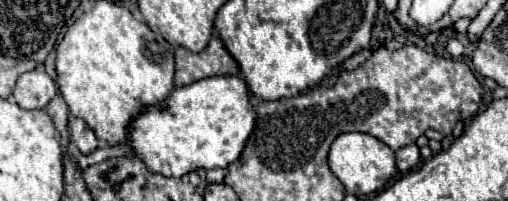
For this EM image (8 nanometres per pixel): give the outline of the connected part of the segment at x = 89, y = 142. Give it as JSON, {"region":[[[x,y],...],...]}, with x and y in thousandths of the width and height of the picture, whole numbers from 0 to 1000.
{"region":[[[136,582],[132,642],[136,642],[136,692],[140,692],[140,711],[152,721],[159,761],[171,771],[171,761],[179,761],[179,751],[191,741],[191,721],[195,721],[195,711],[191,711],[191,682],[187,682],[187,662],[167,622],[163,592],[156,592],[156,582]]]}

